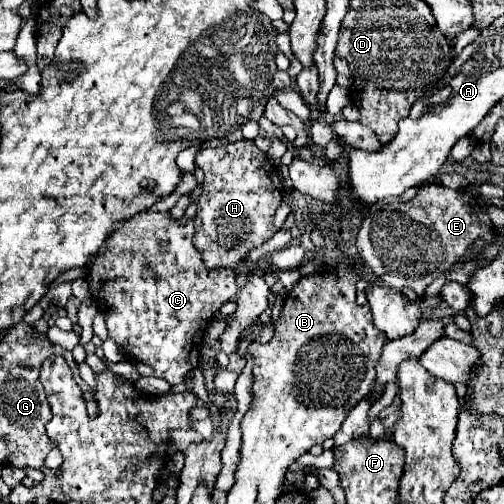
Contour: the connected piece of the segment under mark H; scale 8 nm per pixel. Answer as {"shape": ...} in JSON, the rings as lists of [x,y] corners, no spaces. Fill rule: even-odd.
{"shape":[[[239,140],[233,144],[203,148],[195,154],[195,166],[205,172],[203,192],[197,200],[197,216],[193,218],[193,244],[203,254],[207,268],[235,268],[247,258],[247,252],[267,242],[275,232],[273,216],[281,204],[283,180],[253,140]]]}

